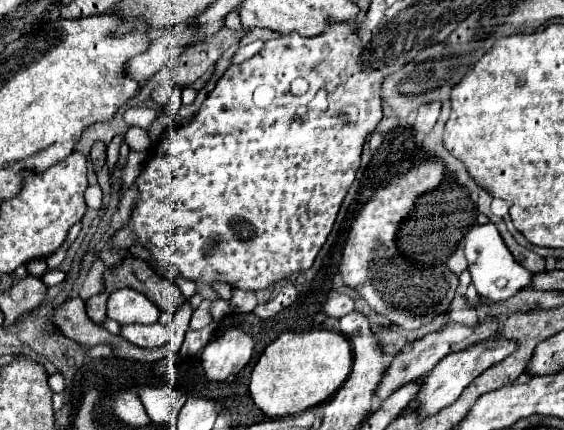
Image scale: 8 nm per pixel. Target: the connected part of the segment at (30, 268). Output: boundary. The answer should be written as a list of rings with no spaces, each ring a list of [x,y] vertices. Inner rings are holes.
[[[44,258],[32,260],[26,266],[28,274],[38,278],[47,271],[47,263]]]

